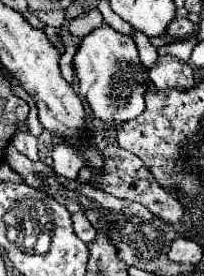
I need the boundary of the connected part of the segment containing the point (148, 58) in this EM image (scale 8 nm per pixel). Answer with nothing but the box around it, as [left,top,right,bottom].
[131,28,157,68]

